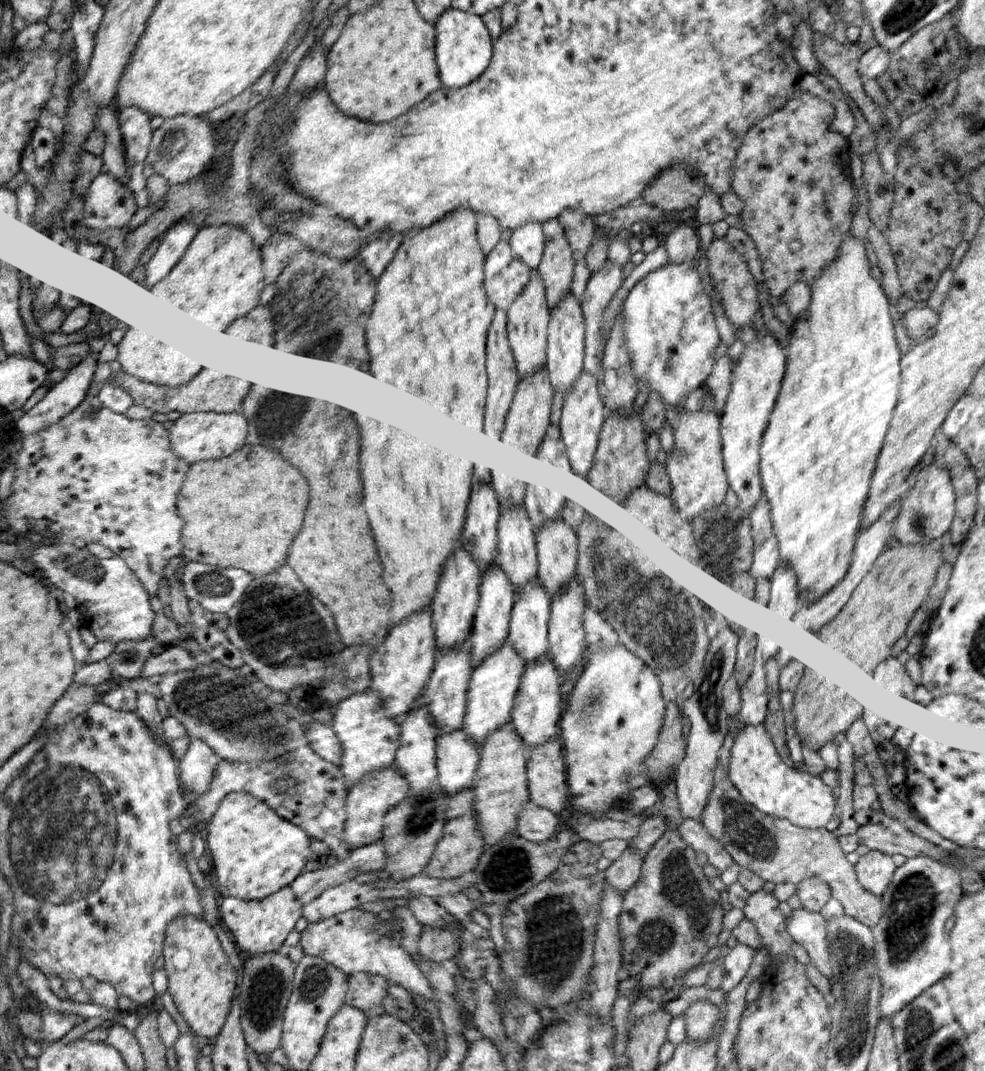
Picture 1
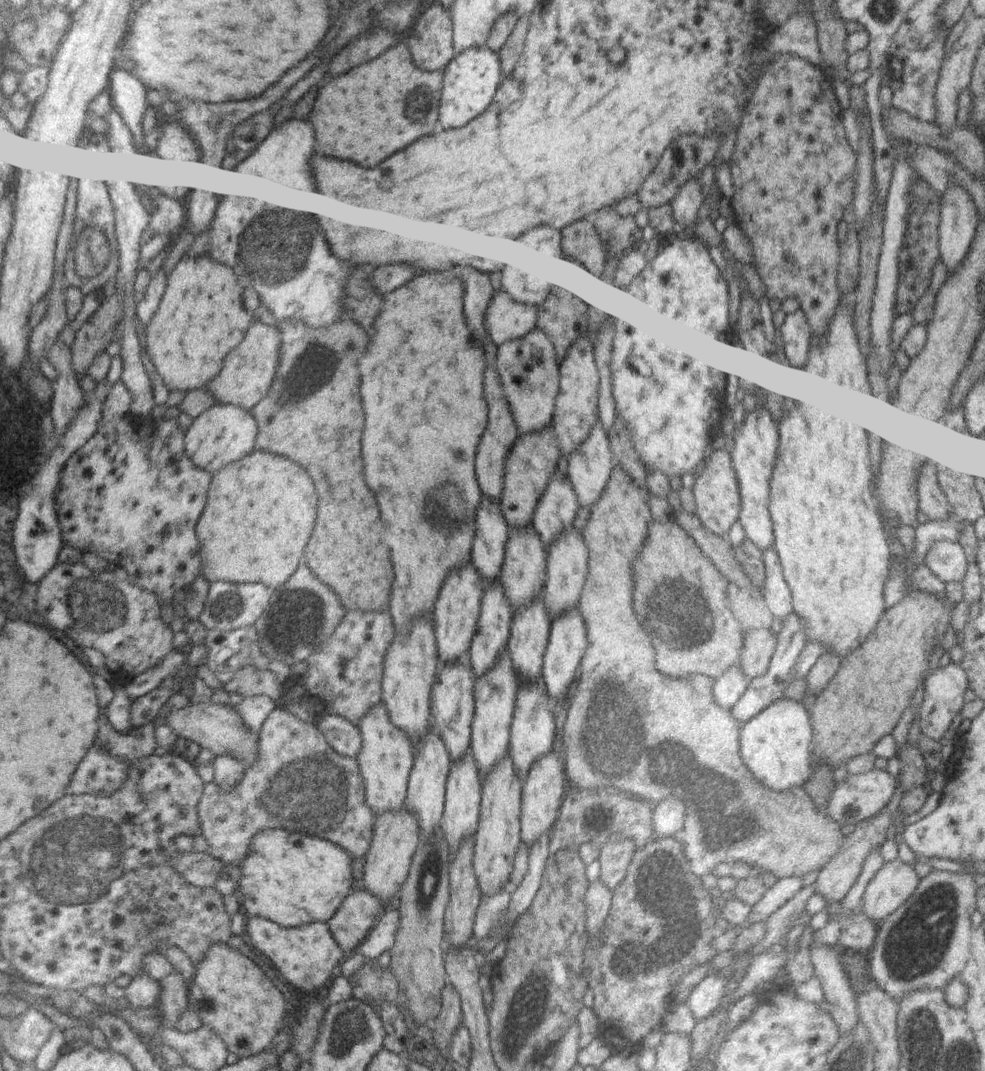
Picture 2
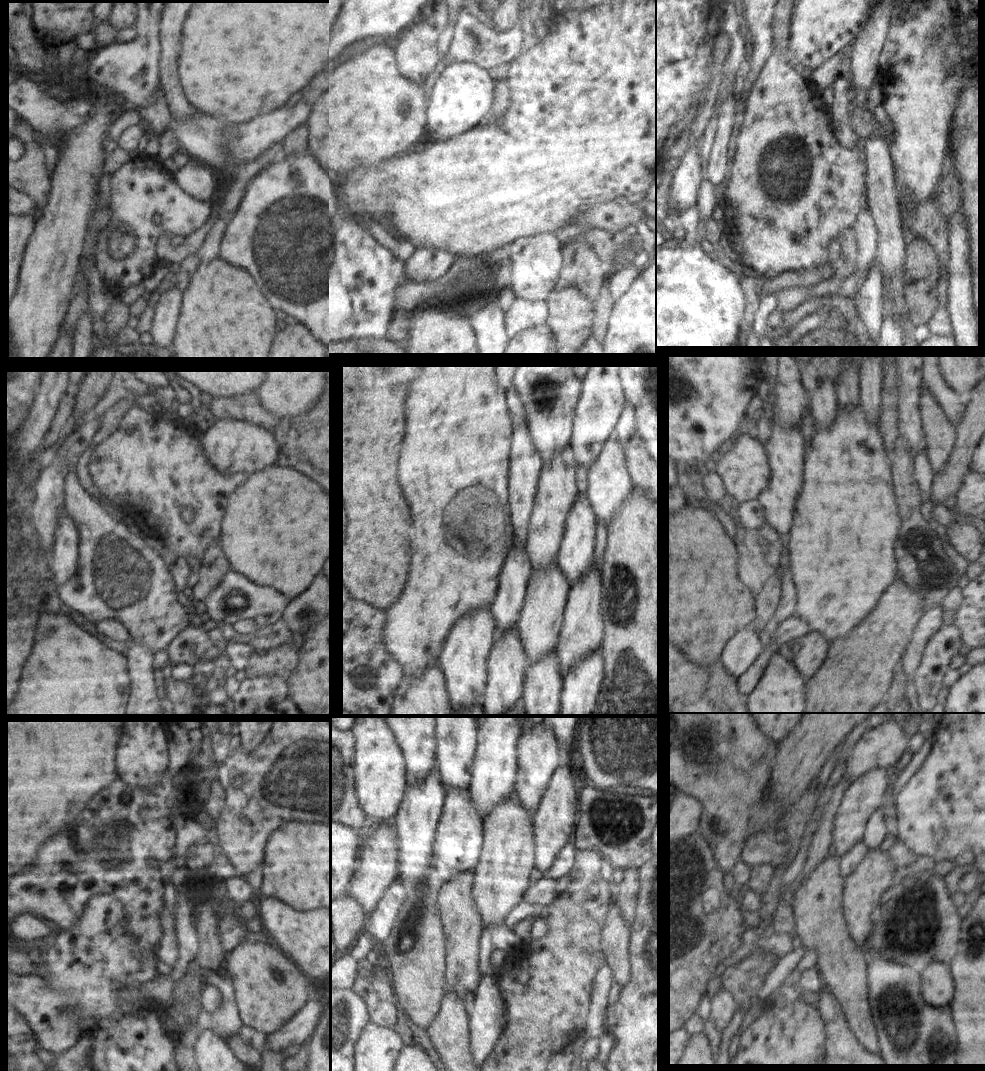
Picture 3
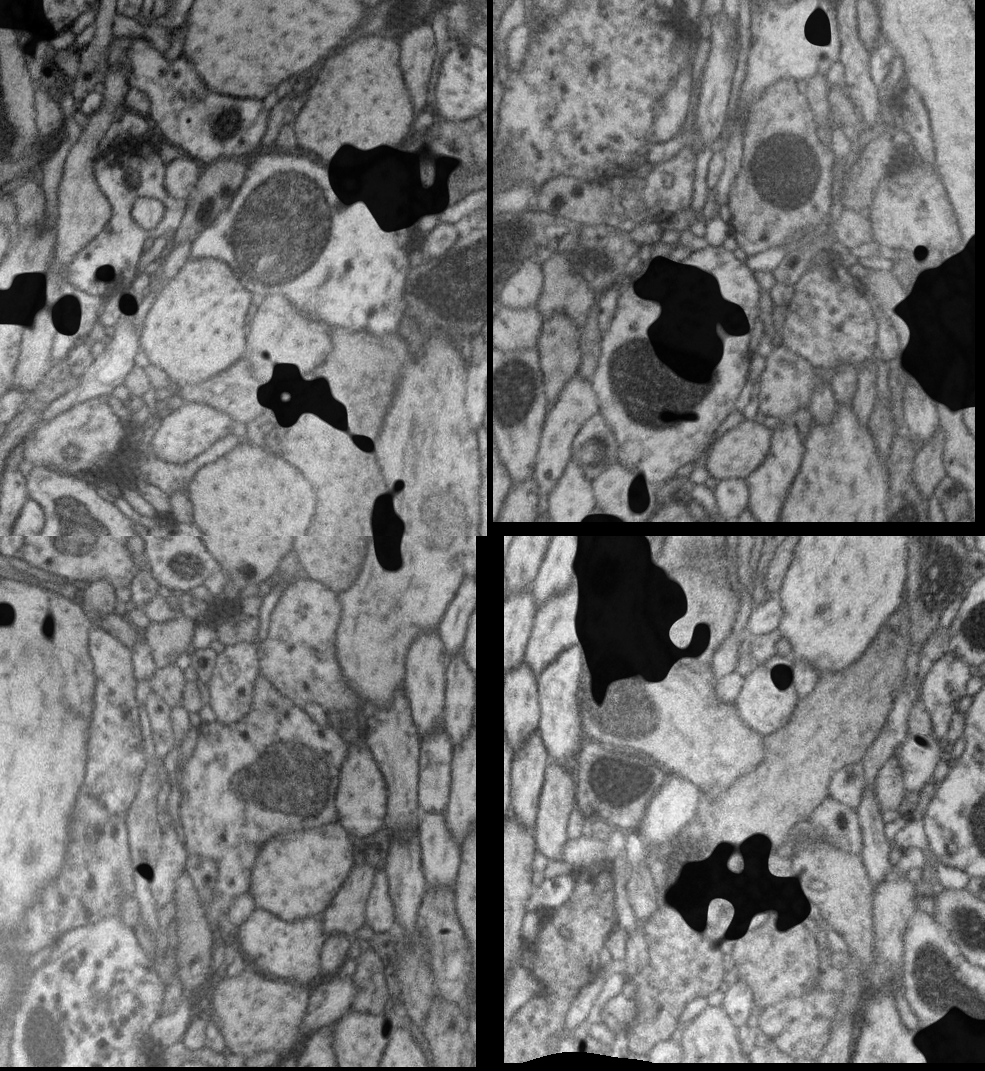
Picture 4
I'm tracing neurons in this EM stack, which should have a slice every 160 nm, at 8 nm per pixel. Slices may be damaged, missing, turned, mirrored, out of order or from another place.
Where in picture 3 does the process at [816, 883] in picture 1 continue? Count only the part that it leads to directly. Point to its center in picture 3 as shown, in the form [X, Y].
[861, 799]

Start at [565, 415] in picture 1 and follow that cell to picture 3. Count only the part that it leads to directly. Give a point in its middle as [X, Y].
[609, 481]

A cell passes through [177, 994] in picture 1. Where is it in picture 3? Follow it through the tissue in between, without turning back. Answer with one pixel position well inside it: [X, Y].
[270, 989]

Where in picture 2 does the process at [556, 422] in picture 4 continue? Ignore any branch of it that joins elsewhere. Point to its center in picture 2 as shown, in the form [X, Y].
[578, 405]

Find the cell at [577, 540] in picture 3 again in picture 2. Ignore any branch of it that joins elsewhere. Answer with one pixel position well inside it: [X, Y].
[558, 509]

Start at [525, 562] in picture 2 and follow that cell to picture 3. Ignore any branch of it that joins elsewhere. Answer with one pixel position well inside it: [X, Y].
[541, 619]

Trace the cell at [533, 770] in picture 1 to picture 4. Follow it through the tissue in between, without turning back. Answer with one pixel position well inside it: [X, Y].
[556, 803]

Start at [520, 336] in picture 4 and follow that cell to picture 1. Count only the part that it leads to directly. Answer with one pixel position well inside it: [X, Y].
[505, 278]

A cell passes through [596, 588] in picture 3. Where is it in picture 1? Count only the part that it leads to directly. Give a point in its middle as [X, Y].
[558, 547]

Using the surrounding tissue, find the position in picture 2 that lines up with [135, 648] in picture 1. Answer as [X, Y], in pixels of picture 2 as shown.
[157, 695]

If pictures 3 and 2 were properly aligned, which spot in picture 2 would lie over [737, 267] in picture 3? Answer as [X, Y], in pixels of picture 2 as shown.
[741, 261]

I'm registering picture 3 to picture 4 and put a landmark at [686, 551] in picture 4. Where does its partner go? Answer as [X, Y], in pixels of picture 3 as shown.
[700, 556]

